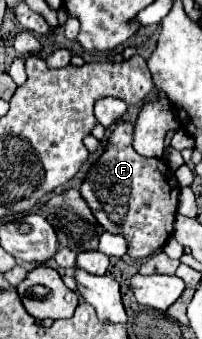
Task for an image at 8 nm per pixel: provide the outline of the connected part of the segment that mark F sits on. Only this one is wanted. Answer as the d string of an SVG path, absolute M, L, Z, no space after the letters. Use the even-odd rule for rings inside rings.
M130 122L116 124L108 138L106 152L92 166L84 180L80 194L92 208L96 220L104 230L124 234L128 240L128 254L132 258L146 258L156 252L172 236L178 208L180 186L170 166L160 158L144 158L132 146L134 126Z

